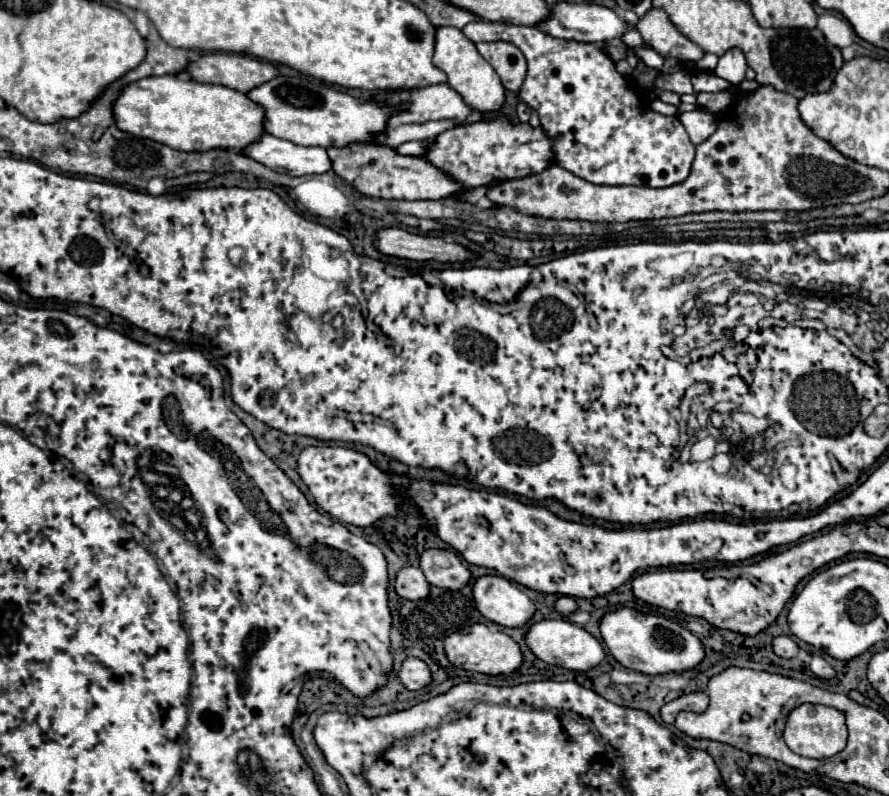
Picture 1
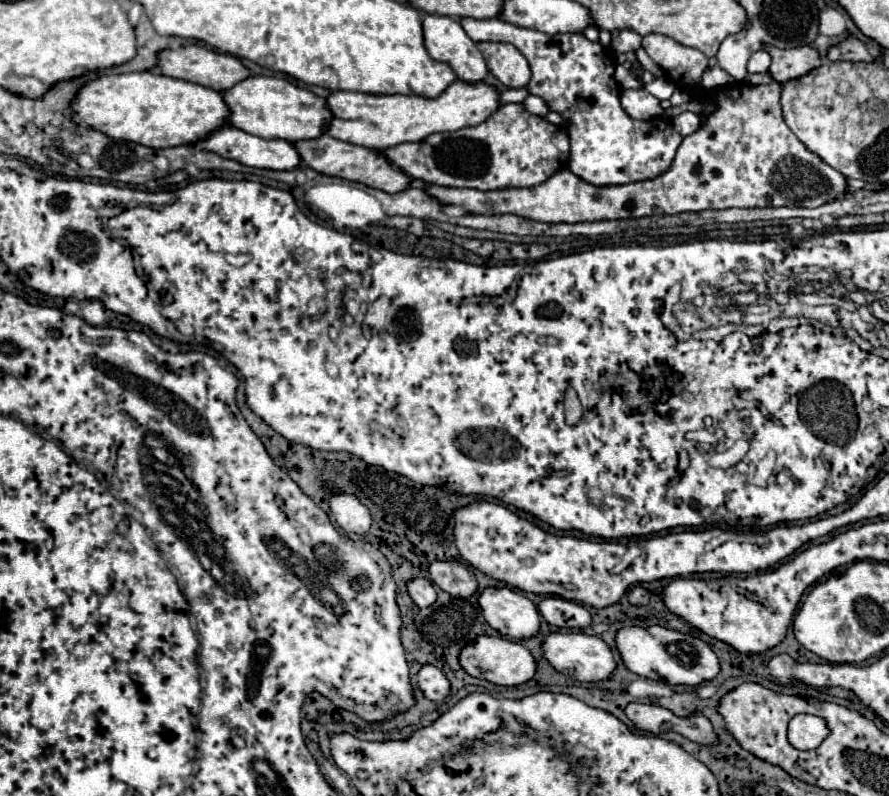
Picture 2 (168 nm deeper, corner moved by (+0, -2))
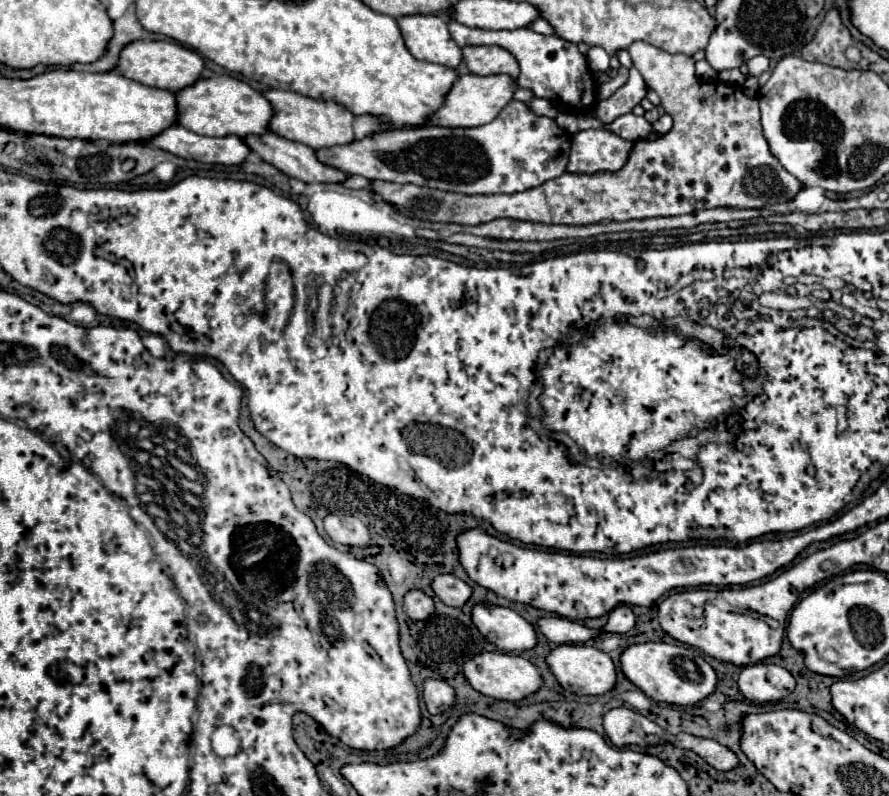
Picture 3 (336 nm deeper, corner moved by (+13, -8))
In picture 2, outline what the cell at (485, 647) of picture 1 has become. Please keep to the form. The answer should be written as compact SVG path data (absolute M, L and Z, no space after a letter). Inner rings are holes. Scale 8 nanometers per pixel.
M481 635L475 643L467 645L461 651L459 663L469 675L473 675L477 679L485 679L495 685L505 685L505 687L515 687L515 685L529 681L537 669L537 663L527 647L523 647L521 643L515 643L515 641L503 639L503 637L487 637L487 635Z

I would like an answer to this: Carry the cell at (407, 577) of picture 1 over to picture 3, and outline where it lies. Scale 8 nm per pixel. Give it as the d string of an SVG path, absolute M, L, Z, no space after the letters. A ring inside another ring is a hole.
M408 591L404 595L404 607L412 619L426 619L434 613L434 601L422 591Z

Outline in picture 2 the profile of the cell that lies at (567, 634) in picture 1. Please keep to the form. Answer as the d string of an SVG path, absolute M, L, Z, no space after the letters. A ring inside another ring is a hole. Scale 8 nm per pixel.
M551 633L545 643L543 643L543 651L545 651L545 659L563 675L573 677L577 681L585 681L585 683L597 683L597 681L605 681L613 675L617 663L613 659L613 653L609 649L609 645L595 635L587 635L587 633Z

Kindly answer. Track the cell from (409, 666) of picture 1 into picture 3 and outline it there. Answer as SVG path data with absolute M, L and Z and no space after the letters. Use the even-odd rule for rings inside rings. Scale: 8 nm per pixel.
M426 679L424 689L422 689L422 697L424 697L426 709L432 715L438 715L454 703L454 689L450 685L446 685L444 681Z

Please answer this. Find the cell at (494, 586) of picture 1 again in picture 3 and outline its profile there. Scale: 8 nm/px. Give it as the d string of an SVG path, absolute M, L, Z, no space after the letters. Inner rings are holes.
M478 603L472 607L472 621L488 643L502 651L526 651L536 645L534 627L508 607Z

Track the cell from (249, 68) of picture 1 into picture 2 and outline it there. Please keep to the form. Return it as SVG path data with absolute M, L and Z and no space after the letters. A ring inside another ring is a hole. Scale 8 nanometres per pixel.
M183 45L179 49L163 49L157 53L157 69L167 75L167 77L177 77L177 79L185 79L215 91L225 91L229 87L233 87L237 81L243 81L245 77L249 77L249 71L243 67L243 63L227 53L217 53L211 51L203 45Z

